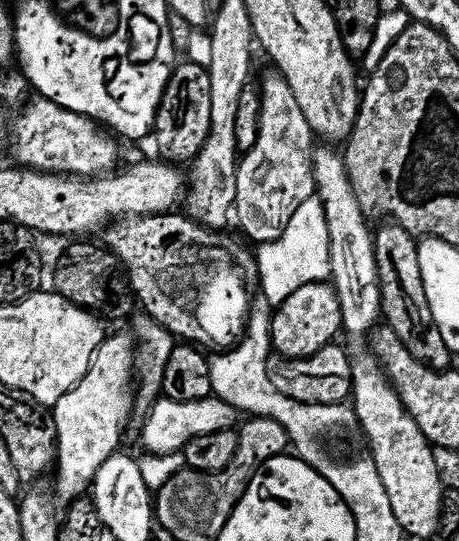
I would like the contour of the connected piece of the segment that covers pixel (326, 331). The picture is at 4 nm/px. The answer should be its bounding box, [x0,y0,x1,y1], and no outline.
[270,282,341,357]

